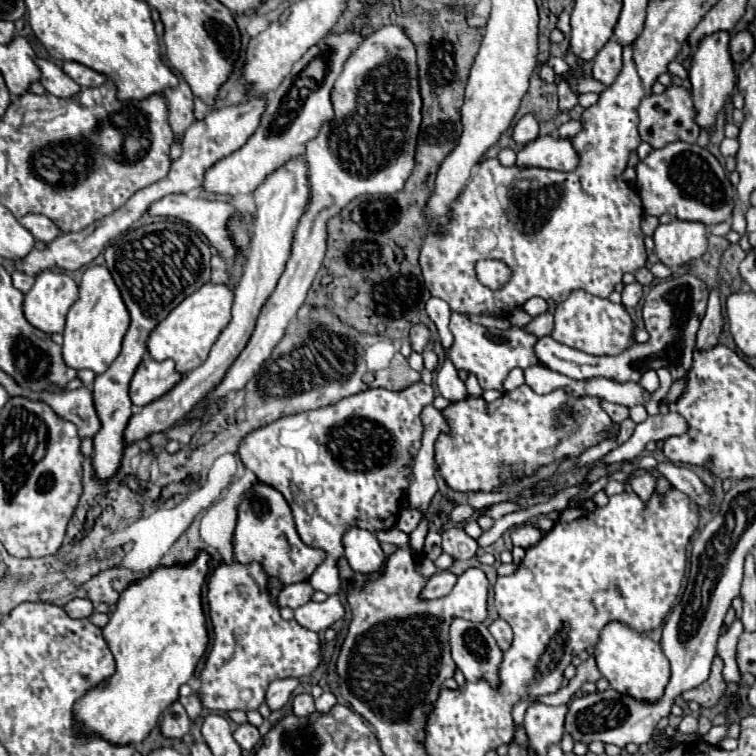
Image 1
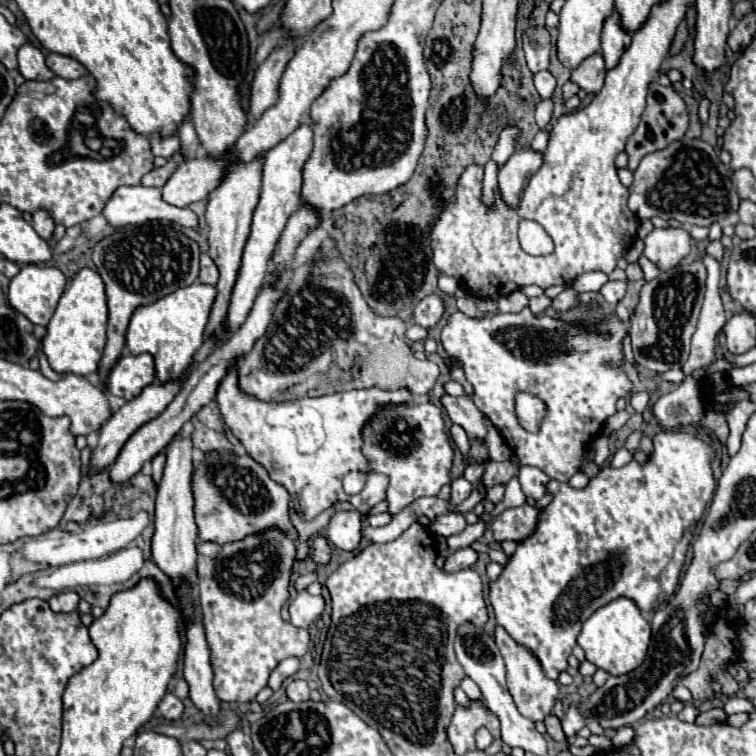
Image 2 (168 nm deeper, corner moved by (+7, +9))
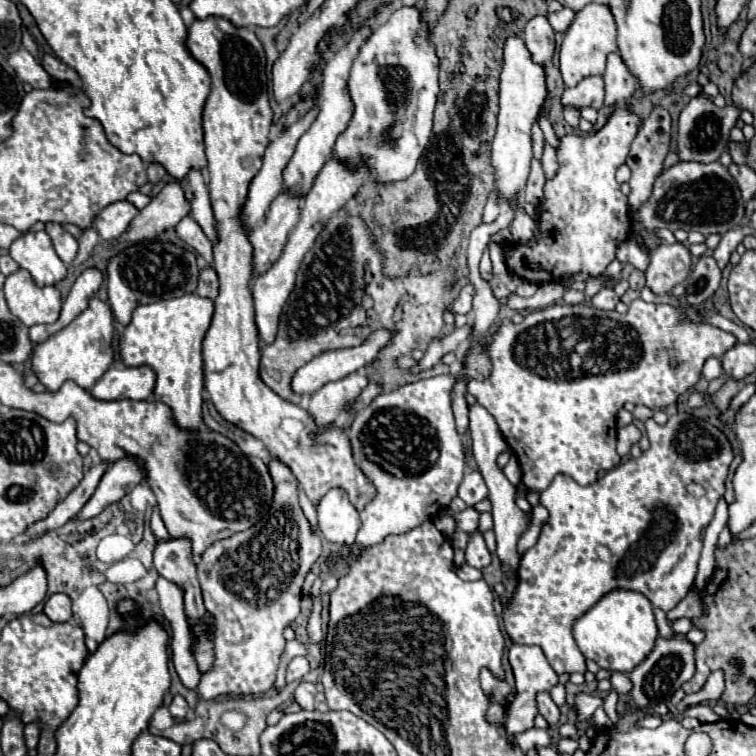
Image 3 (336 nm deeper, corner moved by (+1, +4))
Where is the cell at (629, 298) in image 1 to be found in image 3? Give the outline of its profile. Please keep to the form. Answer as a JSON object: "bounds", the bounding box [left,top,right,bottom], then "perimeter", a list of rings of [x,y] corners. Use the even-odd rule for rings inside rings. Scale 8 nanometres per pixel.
{"bounds":[592,289,620,311],"perimeter":[[[600,289],[594,297],[592,297],[592,305],[596,309],[604,309],[604,311],[612,311],[616,307],[620,299],[616,297],[616,293],[612,289]]]}

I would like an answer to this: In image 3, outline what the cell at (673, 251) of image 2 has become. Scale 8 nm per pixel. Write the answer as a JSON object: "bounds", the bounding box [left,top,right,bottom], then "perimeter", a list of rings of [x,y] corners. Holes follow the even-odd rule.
{"bounds":[646,243,692,295],"perimeter":[[[662,243],[650,253],[650,265],[646,269],[646,285],[656,295],[670,295],[672,289],[682,283],[692,269],[690,251],[686,245]]]}

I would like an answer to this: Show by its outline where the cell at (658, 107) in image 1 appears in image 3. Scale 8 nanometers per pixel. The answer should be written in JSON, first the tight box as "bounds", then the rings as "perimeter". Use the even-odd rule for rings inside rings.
{"bounds":[626,107,670,213],"perimeter":[[[656,107],[650,117],[642,123],[636,139],[632,141],[626,165],[632,171],[632,179],[630,179],[630,195],[628,195],[628,207],[630,213],[636,213],[640,205],[644,205],[650,195],[652,195],[652,183],[656,181],[656,175],[660,175],[662,171],[662,161],[666,157],[666,153],[670,151],[670,115],[666,109]]]}

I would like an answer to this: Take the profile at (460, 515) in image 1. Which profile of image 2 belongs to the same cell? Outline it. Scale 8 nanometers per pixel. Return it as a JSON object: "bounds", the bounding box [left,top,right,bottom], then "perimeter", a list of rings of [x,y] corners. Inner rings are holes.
{"bounds":[450,478,472,506],"perimeter":[[[456,478],[456,480],[452,482],[452,496],[450,496],[450,504],[454,504],[454,506],[462,504],[462,502],[470,496],[470,492],[472,492],[472,484],[470,484],[466,478]]]}

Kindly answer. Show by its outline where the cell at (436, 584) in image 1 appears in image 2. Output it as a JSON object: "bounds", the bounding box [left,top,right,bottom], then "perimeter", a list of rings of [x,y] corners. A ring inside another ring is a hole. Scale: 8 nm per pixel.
{"bounds":[442,548,478,574],"perimeter":[[[462,548],[462,550],[458,550],[458,552],[454,552],[446,558],[442,570],[452,574],[452,572],[458,572],[458,570],[470,568],[476,562],[476,558],[478,558],[478,554],[472,548]]]}

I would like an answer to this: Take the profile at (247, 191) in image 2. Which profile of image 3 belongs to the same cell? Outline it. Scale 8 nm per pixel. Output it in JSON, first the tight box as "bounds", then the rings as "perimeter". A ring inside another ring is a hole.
{"bounds":[186,17,374,511],"perimeter":[[[208,17],[204,21],[194,21],[188,29],[188,41],[186,41],[190,53],[194,59],[198,59],[212,77],[212,89],[204,103],[202,111],[202,127],[204,127],[204,147],[206,147],[206,159],[208,159],[208,173],[210,173],[210,201],[216,217],[216,229],[218,229],[218,243],[214,247],[214,269],[220,279],[220,293],[214,301],[214,317],[210,323],[210,329],[204,337],[202,345],[202,357],[204,357],[204,387],[210,393],[210,401],[216,405],[218,413],[234,423],[236,427],[244,429],[246,433],[254,435],[256,439],[264,441],[268,451],[286,463],[296,479],[300,481],[300,487],[306,491],[308,499],[316,505],[322,495],[332,489],[340,487],[346,489],[350,495],[350,501],[360,511],[368,501],[374,497],[374,487],[368,481],[368,477],[356,467],[352,457],[350,439],[344,431],[344,427],[330,427],[316,439],[310,439],[310,431],[314,429],[314,421],[306,409],[300,409],[298,405],[284,401],[280,395],[276,395],[262,379],[260,379],[260,339],[254,323],[254,305],[252,305],[252,245],[248,241],[248,227],[240,223],[240,207],[244,205],[244,199],[248,195],[248,187],[252,177],[262,167],[262,155],[270,141],[270,127],[272,127],[272,109],[268,101],[266,91],[266,53],[262,43],[256,39],[256,35],[250,29],[236,29],[232,23],[228,23],[222,17]]]}

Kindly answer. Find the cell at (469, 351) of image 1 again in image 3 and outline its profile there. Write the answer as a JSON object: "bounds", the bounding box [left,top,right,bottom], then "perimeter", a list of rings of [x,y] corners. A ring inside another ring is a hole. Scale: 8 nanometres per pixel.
{"bounds":[468,297,736,495],"perimeter":[[[640,297],[628,305],[624,315],[600,311],[584,303],[556,303],[528,313],[520,325],[506,321],[496,329],[488,345],[492,375],[484,381],[470,381],[468,393],[498,421],[508,447],[520,463],[522,479],[518,489],[524,495],[542,493],[556,473],[570,475],[580,485],[590,485],[600,471],[610,471],[620,463],[616,453],[616,413],[626,401],[666,409],[698,383],[702,365],[710,357],[722,357],[736,343],[736,337],[728,331],[690,319],[672,305],[654,305]]]}

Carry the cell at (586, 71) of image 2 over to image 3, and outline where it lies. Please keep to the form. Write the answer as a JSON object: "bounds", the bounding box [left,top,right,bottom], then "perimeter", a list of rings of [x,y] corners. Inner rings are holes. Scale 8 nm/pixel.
{"bounds":[562,77,604,109],"perimeter":[[[586,77],[582,79],[576,87],[570,87],[562,95],[562,105],[564,107],[574,107],[574,109],[600,109],[604,103],[604,81],[602,77]]]}

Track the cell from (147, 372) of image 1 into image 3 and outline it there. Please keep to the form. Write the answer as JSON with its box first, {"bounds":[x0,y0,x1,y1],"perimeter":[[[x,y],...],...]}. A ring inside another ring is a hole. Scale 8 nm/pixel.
{"bounds":[90,367,156,401],"perimeter":[[[110,367],[104,377],[90,389],[90,395],[100,401],[132,399],[144,401],[152,395],[156,375],[150,367]]]}

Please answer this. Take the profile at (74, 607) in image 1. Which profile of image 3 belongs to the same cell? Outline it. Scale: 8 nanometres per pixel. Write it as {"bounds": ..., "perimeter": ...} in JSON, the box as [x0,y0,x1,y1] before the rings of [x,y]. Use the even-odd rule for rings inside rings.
{"bounds":[44,593,72,623],"perimeter":[[[56,593],[52,595],[46,603],[44,603],[44,613],[48,615],[48,619],[52,619],[54,623],[64,623],[72,619],[72,601],[68,595],[64,593]]]}

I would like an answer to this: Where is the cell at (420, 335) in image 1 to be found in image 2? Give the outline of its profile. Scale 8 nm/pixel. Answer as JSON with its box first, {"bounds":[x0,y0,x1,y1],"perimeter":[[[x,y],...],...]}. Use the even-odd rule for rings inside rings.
{"bounds":[414,296,444,328],"perimeter":[[[426,296],[424,300],[418,302],[418,306],[414,308],[414,324],[422,326],[422,328],[432,328],[444,314],[444,304],[440,300],[440,296]]]}

